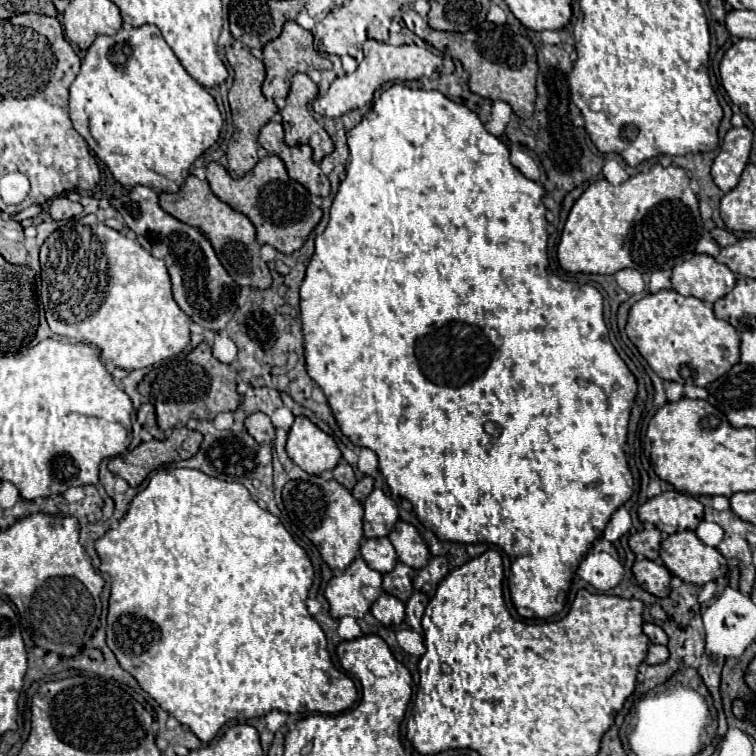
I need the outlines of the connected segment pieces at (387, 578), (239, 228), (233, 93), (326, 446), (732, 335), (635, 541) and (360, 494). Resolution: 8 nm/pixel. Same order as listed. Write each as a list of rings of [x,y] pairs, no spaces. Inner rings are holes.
[[[398,561],[396,567],[390,573],[384,575],[382,589],[388,595],[392,595],[392,597],[396,597],[400,601],[408,601],[410,595],[414,593],[414,589],[412,589],[414,575],[416,575],[416,571],[412,567],[408,567],[408,565],[404,565],[404,563]]]
[[[190,175],[186,179],[186,185],[178,193],[160,193],[160,207],[178,221],[196,227],[212,243],[222,267],[240,287],[268,289],[272,285],[270,269],[260,259],[260,245],[256,245],[254,225],[246,215],[234,211],[230,205],[220,201],[210,191],[210,185],[206,181],[200,181],[194,175]]]
[[[246,47],[242,49],[228,49],[228,61],[234,69],[234,85],[228,91],[228,101],[230,101],[230,109],[232,109],[232,123],[234,123],[234,135],[228,143],[228,163],[230,163],[230,177],[238,179],[242,175],[246,175],[248,171],[252,171],[252,167],[258,163],[258,131],[260,127],[264,127],[278,111],[278,107],[274,105],[274,101],[268,101],[262,95],[262,81],[266,75],[264,63],[260,59],[256,59]]]
[[[296,417],[288,433],[286,453],[308,475],[320,475],[334,469],[340,461],[340,451],[334,439],[306,417]]]
[[[674,289],[650,293],[640,301],[636,301],[628,313],[626,335],[636,345],[640,355],[648,361],[648,365],[658,377],[684,383],[684,385],[706,387],[708,383],[716,381],[720,375],[728,373],[740,359],[740,335],[736,333],[736,329],[728,321],[716,319],[712,309],[706,307],[704,301],[696,297],[684,297]]]
[[[644,527],[642,531],[636,531],[630,539],[628,539],[628,547],[634,555],[638,557],[646,557],[656,561],[658,559],[658,549],[660,549],[660,541],[662,541],[662,533],[656,527]]]
[[[362,477],[362,479],[354,485],[352,495],[354,495],[358,501],[364,501],[364,499],[370,495],[372,487],[374,487],[374,479],[372,479],[372,477]]]

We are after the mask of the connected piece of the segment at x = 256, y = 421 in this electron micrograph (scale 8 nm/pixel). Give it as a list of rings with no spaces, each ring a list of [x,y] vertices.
[[[256,411],[256,413],[250,413],[244,421],[244,427],[246,431],[258,441],[258,443],[270,443],[274,441],[274,427],[270,423],[270,417]]]

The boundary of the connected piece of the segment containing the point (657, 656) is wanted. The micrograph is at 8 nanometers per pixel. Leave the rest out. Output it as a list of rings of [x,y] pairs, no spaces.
[[[650,645],[648,657],[646,657],[648,665],[658,665],[658,663],[664,663],[666,659],[668,659],[668,649],[664,645]]]

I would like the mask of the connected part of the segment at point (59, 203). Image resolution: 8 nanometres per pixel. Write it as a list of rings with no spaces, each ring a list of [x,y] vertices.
[[[52,197],[50,199],[52,219],[72,219],[80,213],[82,213],[82,205],[78,201],[70,201],[68,197]]]

